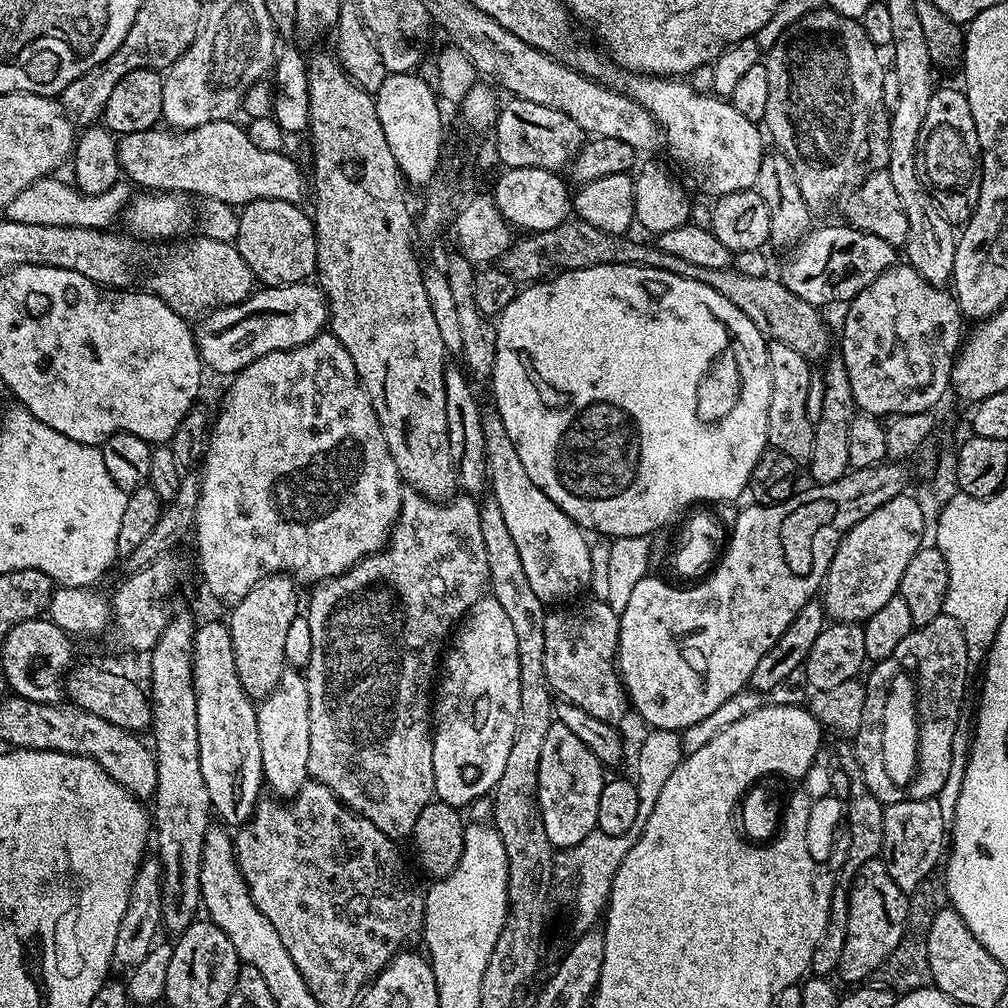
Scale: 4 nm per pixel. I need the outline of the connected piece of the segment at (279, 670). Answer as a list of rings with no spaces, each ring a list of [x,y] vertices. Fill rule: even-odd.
[[[276,572],[273,576],[263,576],[246,598],[231,605],[232,617],[227,618],[226,625],[233,640],[234,665],[242,690],[253,702],[268,697],[286,671],[284,655],[296,620],[296,587],[297,581],[291,575]]]

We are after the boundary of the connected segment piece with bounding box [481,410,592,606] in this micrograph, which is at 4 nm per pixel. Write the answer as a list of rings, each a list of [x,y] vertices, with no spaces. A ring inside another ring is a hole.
[[[494,410],[485,411],[481,424],[490,496],[502,509],[506,527],[518,545],[522,570],[526,570],[526,578],[530,578],[530,590],[534,590],[548,606],[571,601],[576,598],[571,596],[578,595],[592,580],[592,552],[588,549],[589,537],[585,529],[530,482],[530,474],[526,474],[526,466],[522,466],[522,458],[518,458],[518,450],[514,450],[514,442],[510,442],[510,434],[506,434],[506,426],[499,414]]]

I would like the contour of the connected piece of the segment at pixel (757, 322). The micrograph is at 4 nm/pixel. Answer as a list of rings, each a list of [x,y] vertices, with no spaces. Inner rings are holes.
[[[569,218],[553,230],[529,233],[513,243],[510,251],[501,260],[501,267],[514,277],[518,284],[535,283],[556,271],[589,268],[594,265],[642,265],[644,268],[666,270],[679,277],[702,282],[711,289],[718,290],[726,302],[734,302],[754,326],[769,341],[777,340],[798,350],[810,362],[823,361],[829,355],[828,328],[820,317],[817,305],[798,298],[781,279],[771,275],[746,276],[733,267],[707,269],[706,266],[691,265],[683,258],[669,254],[655,244],[640,242],[629,235],[614,235],[604,232],[579,218]]]

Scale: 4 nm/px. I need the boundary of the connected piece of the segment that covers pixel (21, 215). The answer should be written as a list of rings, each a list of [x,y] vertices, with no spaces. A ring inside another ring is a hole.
[[[57,178],[36,180],[6,209],[7,219],[14,222],[30,222],[34,226],[70,226],[71,228],[111,229],[112,224],[121,219],[124,208],[132,199],[134,192],[127,183],[116,183],[105,193],[87,195],[77,190],[71,183],[63,184]],[[125,184],[125,185],[124,185]],[[128,188],[129,189],[128,189]]]

